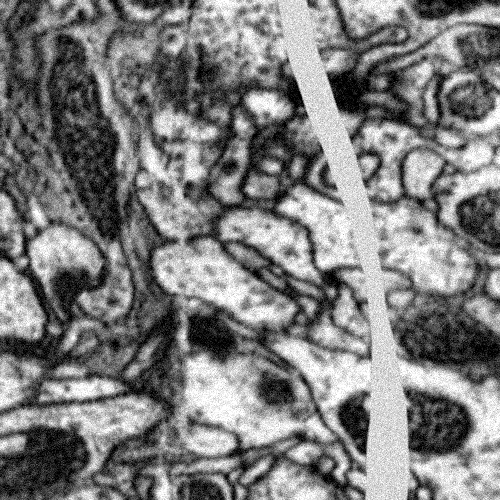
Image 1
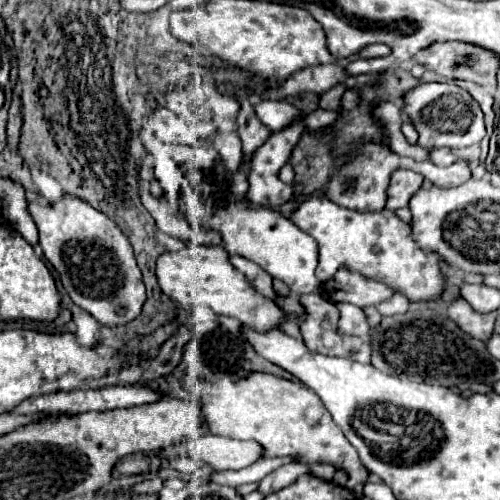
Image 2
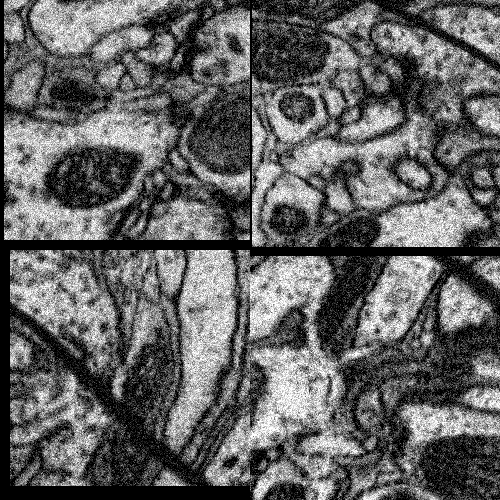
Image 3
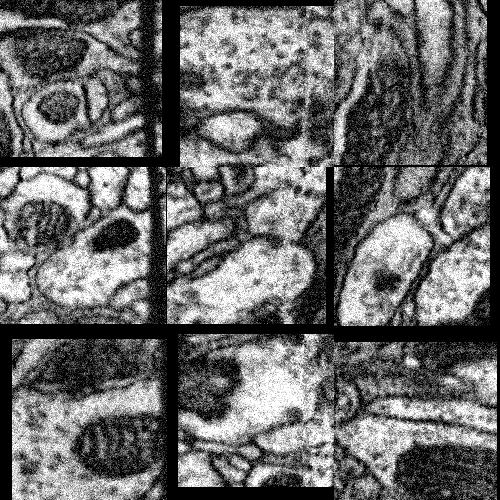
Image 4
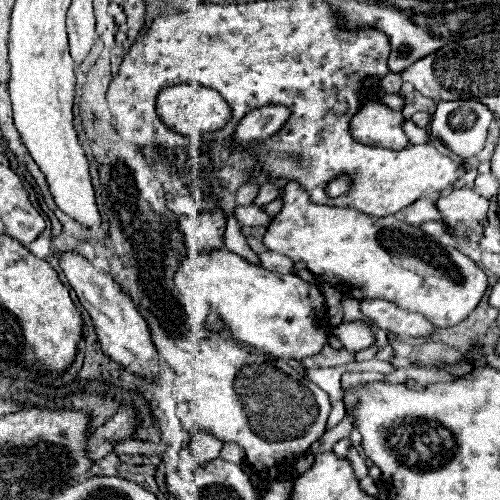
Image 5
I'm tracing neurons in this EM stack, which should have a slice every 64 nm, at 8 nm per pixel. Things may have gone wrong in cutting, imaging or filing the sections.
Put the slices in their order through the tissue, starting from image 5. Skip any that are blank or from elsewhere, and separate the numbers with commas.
5, 3, 4, 1, 2

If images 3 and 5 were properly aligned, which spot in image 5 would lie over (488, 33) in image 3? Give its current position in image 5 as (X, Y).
(255, 27)

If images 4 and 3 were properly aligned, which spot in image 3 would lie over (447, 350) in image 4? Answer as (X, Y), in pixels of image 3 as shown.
(468, 328)

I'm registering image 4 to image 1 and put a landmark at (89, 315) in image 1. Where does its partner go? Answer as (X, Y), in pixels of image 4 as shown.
(385, 317)

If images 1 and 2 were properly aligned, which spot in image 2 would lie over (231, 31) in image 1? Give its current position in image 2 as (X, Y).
(233, 43)

